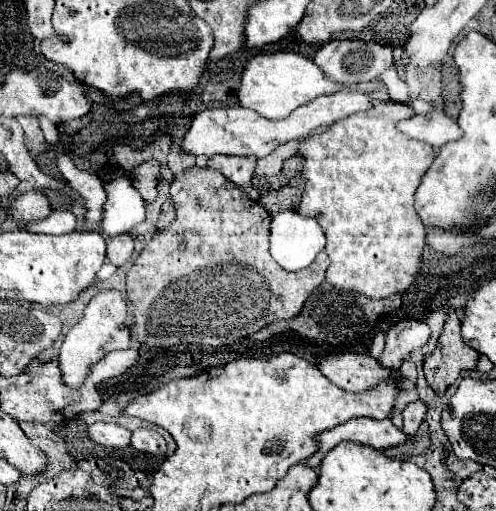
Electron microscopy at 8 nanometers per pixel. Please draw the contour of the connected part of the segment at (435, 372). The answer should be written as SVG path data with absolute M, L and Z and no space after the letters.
M455 310L449 312L443 334L439 338L437 350L425 358L425 378L427 384L443 394L463 370L475 370L479 362L479 352L471 350L461 338L461 320Z

